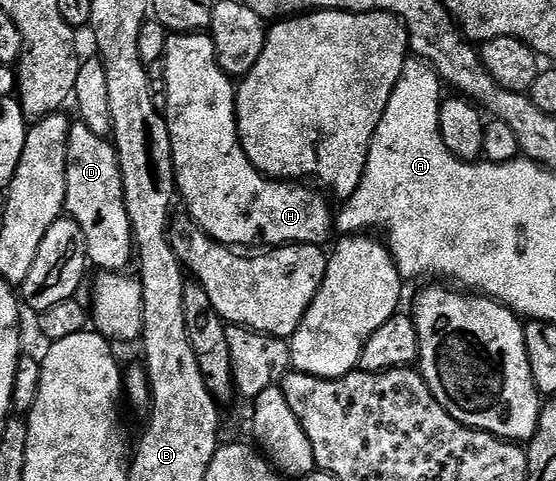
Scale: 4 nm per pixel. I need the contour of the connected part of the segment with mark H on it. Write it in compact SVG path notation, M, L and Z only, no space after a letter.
M180 32L171 34L167 37L167 45L163 51L161 69L163 68L163 88L165 93L165 119L167 129L169 130L169 142L171 143L171 157L175 163L175 182L177 185L178 195L181 197L181 204L187 207L186 215L199 225L199 229L206 236L211 236L218 244L228 246L239 246L235 244L267 244L266 246L282 246L285 244L317 244L326 245L327 235L333 232L333 211L327 205L328 197L322 191L314 187L306 188L303 182L288 182L285 180L272 180L270 176L264 176L249 162L245 150L239 141L239 131L237 130L237 118L235 117L235 93L236 85L232 77L221 70L219 59L215 56L215 44L212 42L210 35L203 32Z

